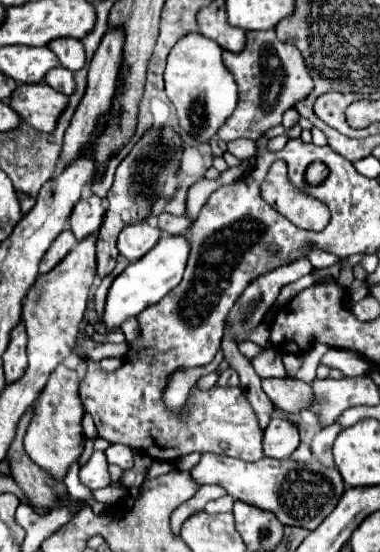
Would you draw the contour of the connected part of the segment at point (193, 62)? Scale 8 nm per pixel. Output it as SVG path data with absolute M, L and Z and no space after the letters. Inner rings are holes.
M187 33L175 43L175 47L169 51L167 57L165 69L167 97L177 109L181 127L201 141L209 141L237 107L237 85L233 75L225 69L221 61L221 51L223 49L213 39L207 39L201 33ZM195 109L201 109L203 113L201 125L195 125L191 119Z

